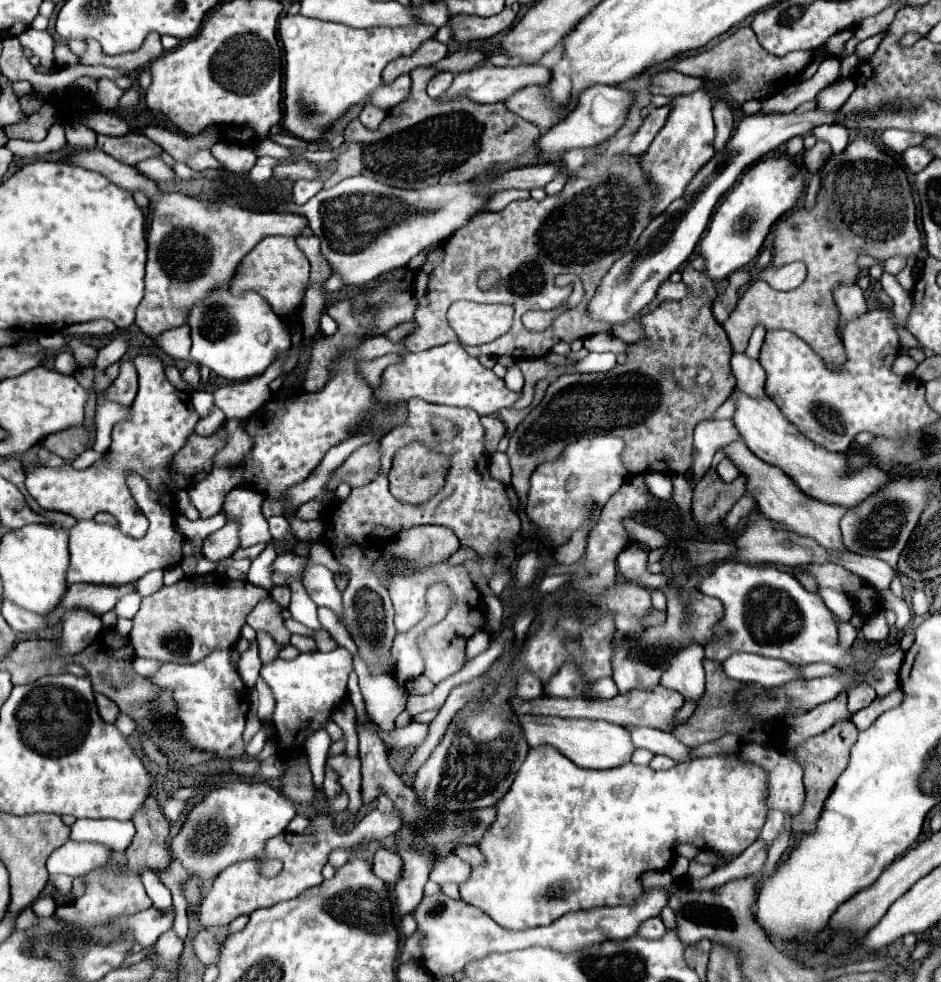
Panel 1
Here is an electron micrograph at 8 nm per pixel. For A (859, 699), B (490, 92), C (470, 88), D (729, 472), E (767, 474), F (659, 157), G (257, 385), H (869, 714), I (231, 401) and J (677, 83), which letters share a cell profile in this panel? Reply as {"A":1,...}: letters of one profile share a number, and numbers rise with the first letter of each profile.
{"A":1,"B":2,"C":2,"D":3,"E":4,"F":5,"G":6,"H":7,"I":6,"J":8}

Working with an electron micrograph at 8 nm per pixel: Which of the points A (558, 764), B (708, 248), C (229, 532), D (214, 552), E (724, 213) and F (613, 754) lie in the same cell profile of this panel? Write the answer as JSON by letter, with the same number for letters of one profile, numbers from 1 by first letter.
{"A":1,"B":2,"C":3,"D":3,"E":2,"F":4}

